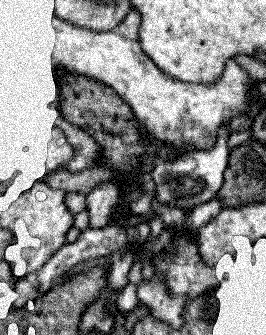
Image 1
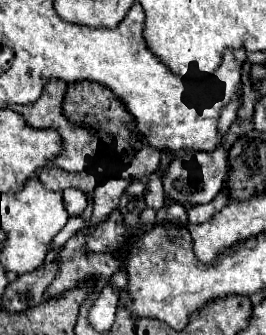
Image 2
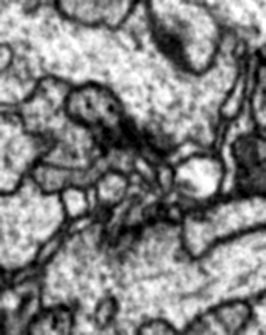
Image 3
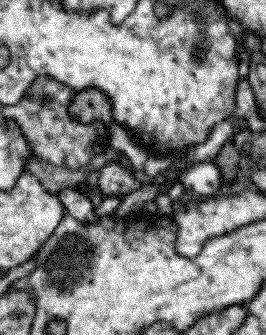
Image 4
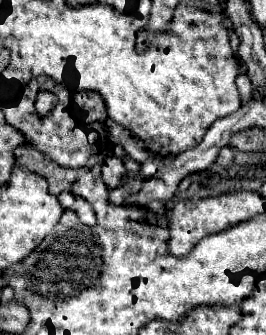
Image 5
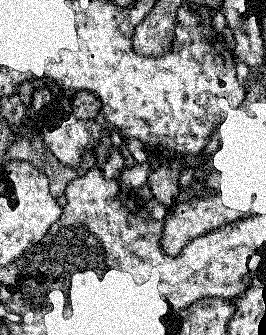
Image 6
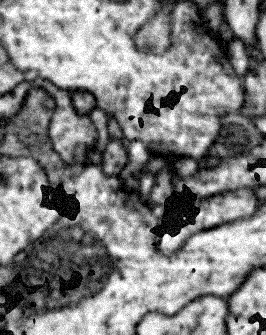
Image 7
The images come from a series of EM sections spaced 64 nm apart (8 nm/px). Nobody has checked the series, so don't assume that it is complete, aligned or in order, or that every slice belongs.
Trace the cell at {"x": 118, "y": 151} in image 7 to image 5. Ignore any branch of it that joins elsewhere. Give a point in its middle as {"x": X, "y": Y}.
{"x": 114, "y": 174}

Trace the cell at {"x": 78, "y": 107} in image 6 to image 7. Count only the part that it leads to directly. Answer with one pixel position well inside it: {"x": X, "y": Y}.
{"x": 84, "y": 102}

